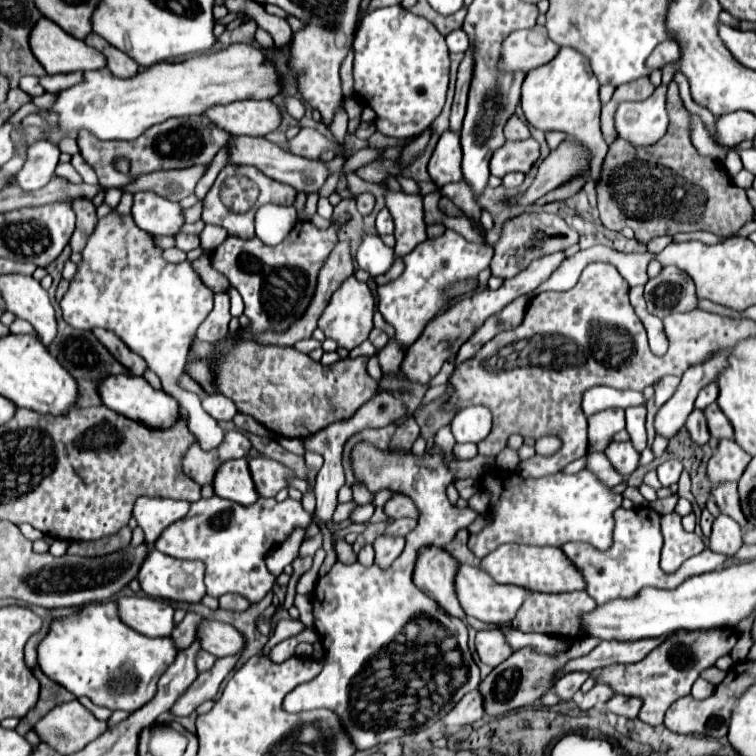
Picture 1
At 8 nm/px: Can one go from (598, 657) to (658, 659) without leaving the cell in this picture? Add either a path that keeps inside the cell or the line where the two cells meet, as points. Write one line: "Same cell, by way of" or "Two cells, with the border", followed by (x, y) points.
Two cells, with the border (590, 673), (598, 669), (605, 669), (607, 666), (614, 666), (615, 664), (639, 663), (655, 648), (663, 644), (666, 636)

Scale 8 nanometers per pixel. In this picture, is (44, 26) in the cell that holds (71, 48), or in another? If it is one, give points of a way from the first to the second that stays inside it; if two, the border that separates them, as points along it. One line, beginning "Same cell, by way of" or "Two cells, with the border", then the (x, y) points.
Same cell, by way of (58, 35)

